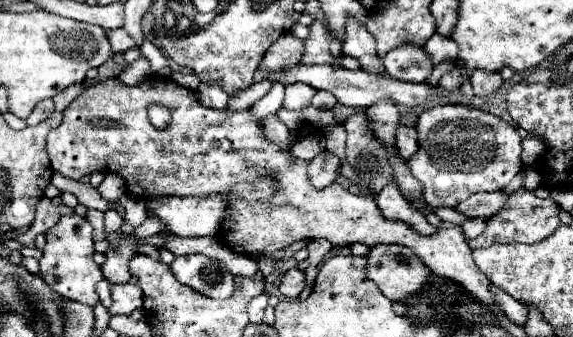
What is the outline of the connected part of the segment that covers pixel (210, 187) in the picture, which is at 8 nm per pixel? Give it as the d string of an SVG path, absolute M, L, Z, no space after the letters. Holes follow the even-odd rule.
M108 79L108 81L104 81L104 83L96 83L96 85L90 85L90 87L86 87L68 107L66 107L66 111L64 111L64 121L62 121L62 125L60 127L56 127L54 131L50 131L50 135L48 135L48 157L50 157L50 161L52 161L52 169L54 171L58 171L60 175L64 175L64 177L70 177L70 179L82 179L84 175L88 175L88 173L96 173L96 171L100 171L100 173L118 173L124 181L126 181L126 189L128 189L128 193L132 195L132 197L138 197L138 199L154 199L154 197L168 197L168 195L174 195L174 197L210 197L212 193L226 193L228 195L228 207L226 207L226 211L224 211L224 221L222 221L222 233L220 233L220 241L228 241L228 245L236 251L236 253L244 253L244 255L248 255L248 257L254 257L254 261L258 263L258 269L260 269L260 273L264 275L264 277L268 277L270 273L274 273L274 269L276 269L276 259L274 259L274 253L278 251L278 249L284 249L284 247L288 247L290 243L294 243L294 241L298 241L298 239L306 239L306 237L312 237L312 239L320 239L320 237L324 237L324 239L328 239L332 245L350 245L350 243L364 243L364 245L368 245L368 247L372 247L372 245L378 245L378 243L396 243L396 245L406 245L406 247L410 247L420 259L422 259L422 263L424 265L428 265L430 269L432 269L432 273L436 273L436 275L440 275L440 277L448 277L448 279L452 279L452 281L456 281L456 283L460 283L468 293L472 293L480 303L486 303L486 305L492 305L492 303L496 303L494 301L494 297L492 297L492 293L490 293L490 279L486 277L486 275L482 275L482 271L478 271L478 267L474 265L474 261L472 261L472 255L470 255L470 245L468 245L468 241L466 241L466 237L462 235L462 231L460 229L456 229L456 227L450 227L450 229L438 229L436 233L432 233L432 235L420 235L418 231L414 231L408 223L404 223L404 221L396 221L396 219L386 219L384 215L382 215L382 211L378 209L378 205L376 205L376 199L374 197L370 197L370 195L354 195L354 193L350 193L348 189L344 189L342 185L338 185L338 183L332 183L332 185L328 185L328 187L324 187L324 189L314 189L312 187L312 183L310 183L310 179L308 179L308 161L304 161L304 159L298 159L298 157L294 157L290 151L282 151L280 149L280 145L278 143L274 143L274 141L270 141L270 139L266 139L266 135L264 135L264 131L262 131L262 127L260 127L260 123L258 123L258 119L250 113L250 109L244 109L244 111L232 111L232 113L228 113L226 109L212 109L212 107L204 107L200 101L198 101L198 97L196 97L196 93L194 91L190 91L190 89L186 89L186 87L182 87L182 85L178 85L178 83L174 83L174 81L164 81L164 79L150 79L150 81L144 81L144 83L140 83L140 85L124 85L122 81L118 81L118 79ZM152 103L158 103L158 105L162 105L162 107L166 107L168 111L170 111L170 115L172 115L172 119L170 119L170 123L168 123L168 127L164 127L164 129L156 129L152 123L150 123L150 119L148 119L148 107L152 105ZM270 171L270 175L274 177L274 183L276 183L276 193L274 193L274 199L268 199L268 201L256 201L256 203L252 203L252 201L246 201L246 199L242 199L242 197L236 197L236 195L232 195L230 193L230 187L232 185L236 185L236 183L252 183L252 181L256 181L258 177L262 177L262 175L266 175Z

